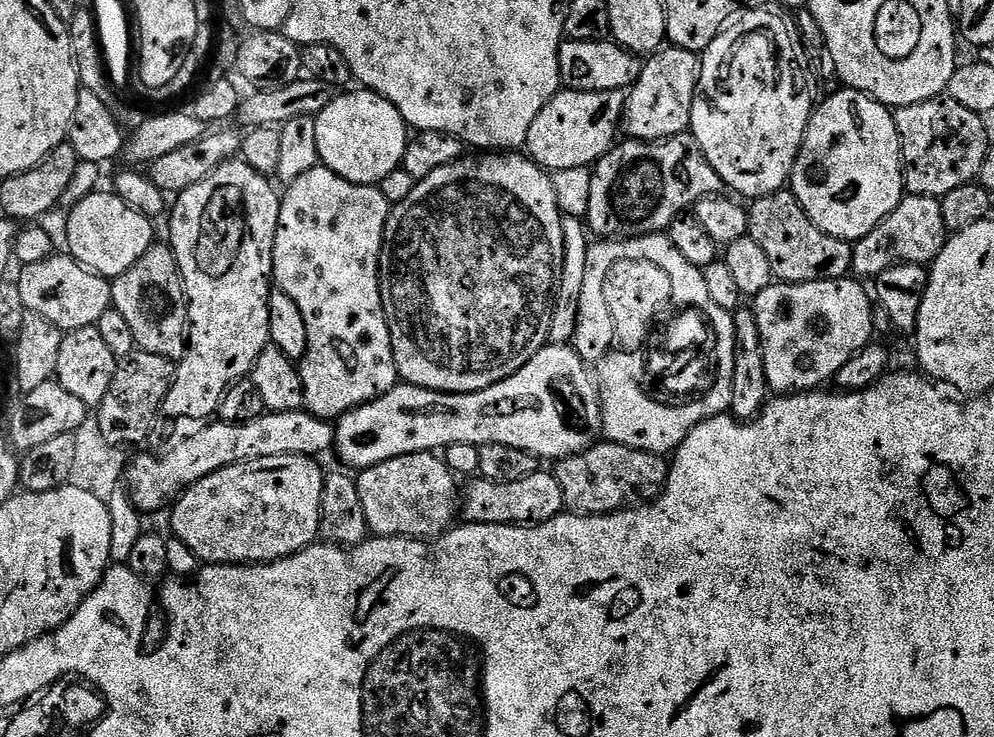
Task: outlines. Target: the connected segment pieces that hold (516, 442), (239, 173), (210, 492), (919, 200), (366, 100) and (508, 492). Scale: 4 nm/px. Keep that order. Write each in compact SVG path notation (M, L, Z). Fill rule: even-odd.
M555 342L541 348L522 370L518 370L510 378L498 382L481 392L436 392L432 388L419 388L416 384L397 383L386 394L382 394L369 404L360 404L344 413L335 421L334 452L349 469L363 470L386 462L390 458L398 458L405 452L432 452L449 448L454 442L467 444L501 444L514 446L518 450L528 452L531 456L559 462L566 456L576 456L589 444L584 436L576 436L576 408L568 404L568 376L572 376L572 368L576 368L579 354L572 346L563 348Z
M233 158L224 164L217 166L202 182L190 186L185 192L179 193L175 197L176 205L171 205L168 220L168 236L172 252L176 255L180 278L184 281L184 298L188 301L188 331L186 333L186 351L184 357L175 365L172 385L164 399L162 409L163 415L177 416L180 420L200 420L207 421L209 418L217 415L220 407L220 399L225 392L236 383L237 380L243 380L249 375L258 358L258 354L270 344L270 310L268 309L268 297L270 295L270 285L273 283L272 274L272 247L276 231L280 225L280 197L279 191L272 189L273 181L269 177L263 176L261 172L255 172L244 161L243 158Z
M263 456L260 460L245 460L243 464L229 464L227 468L219 468L217 472L212 472L197 484L193 484L175 501L171 509L172 532L204 564L259 564L269 560L281 560L284 556L301 552L309 544L317 543L320 536L320 502L325 469L319 468L316 462L310 456Z
M905 195L900 205L877 228L855 241L851 271L860 278L876 278L895 264L931 265L945 239L946 229L940 200L935 196ZM868 264L880 264L880 271L868 268Z
M352 90L333 95L331 102L314 117L318 160L323 167L346 178L346 182L375 185L403 165L410 129L399 110L384 96L367 90L348 91Z
M537 470L518 482L496 484L493 480L476 478L462 492L462 516L469 524L514 524L531 526L561 515L565 507L564 495L551 471Z

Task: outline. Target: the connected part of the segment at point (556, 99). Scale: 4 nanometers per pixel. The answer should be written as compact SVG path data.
M573 92L553 94L528 130L526 152L534 163L549 173L571 168L588 168L617 143L616 128L621 127L626 96L618 92Z

